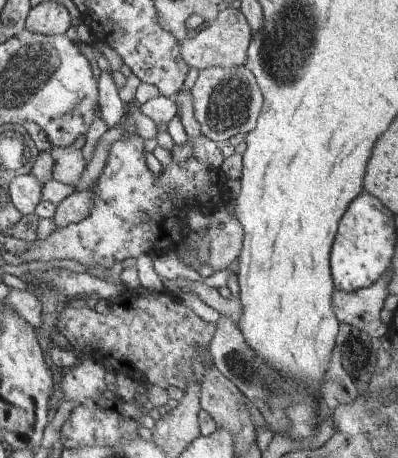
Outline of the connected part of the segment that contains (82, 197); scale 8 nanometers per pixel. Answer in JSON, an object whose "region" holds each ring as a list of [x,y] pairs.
{"region":[[[94,185],[86,190],[74,190],[64,201],[60,202],[57,212],[52,218],[56,227],[66,227],[68,224],[82,222],[90,212],[92,198],[94,196]]]}

